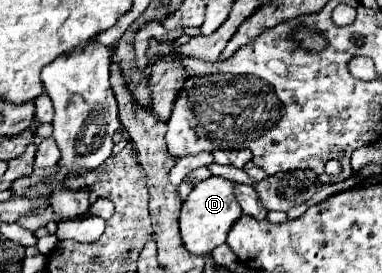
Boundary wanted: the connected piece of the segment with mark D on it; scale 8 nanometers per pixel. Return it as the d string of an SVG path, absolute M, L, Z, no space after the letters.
M211 176L207 180L195 184L191 194L183 202L183 210L181 210L181 218L179 218L179 228L181 228L183 244L185 244L185 248L191 254L203 256L203 254L209 254L219 244L225 244L229 230L243 216L233 188L235 188L233 182L229 182L225 178Z

